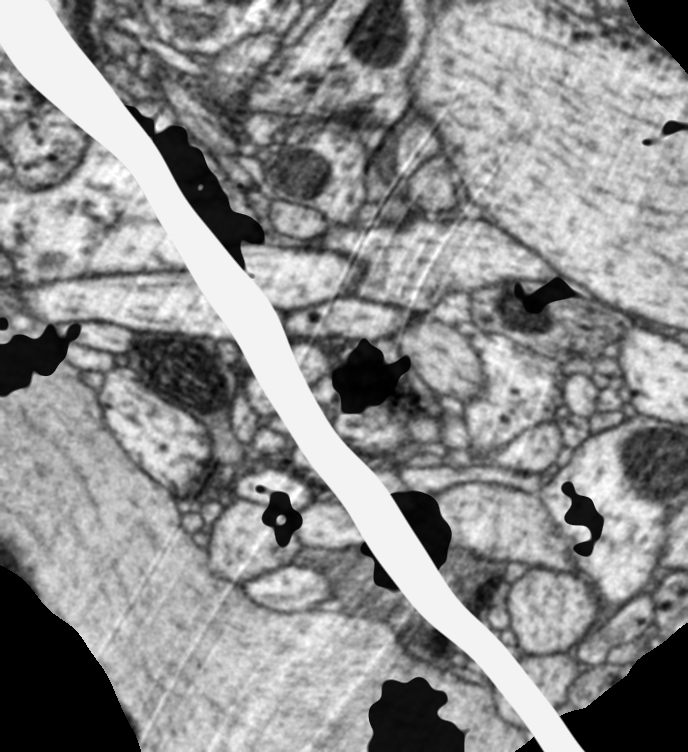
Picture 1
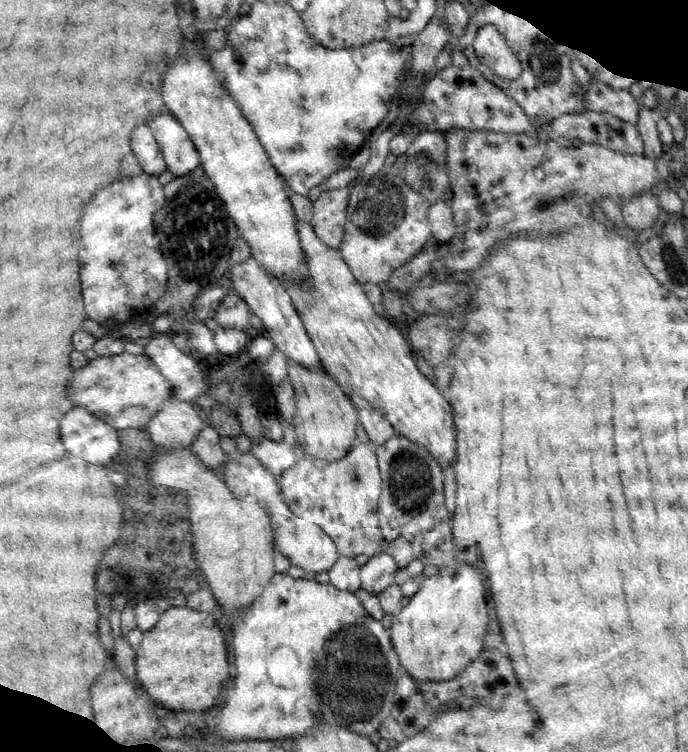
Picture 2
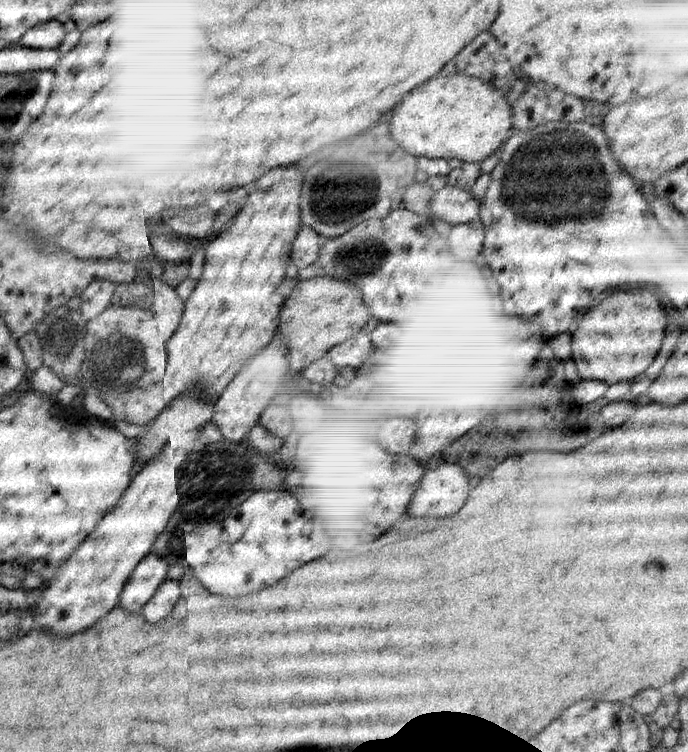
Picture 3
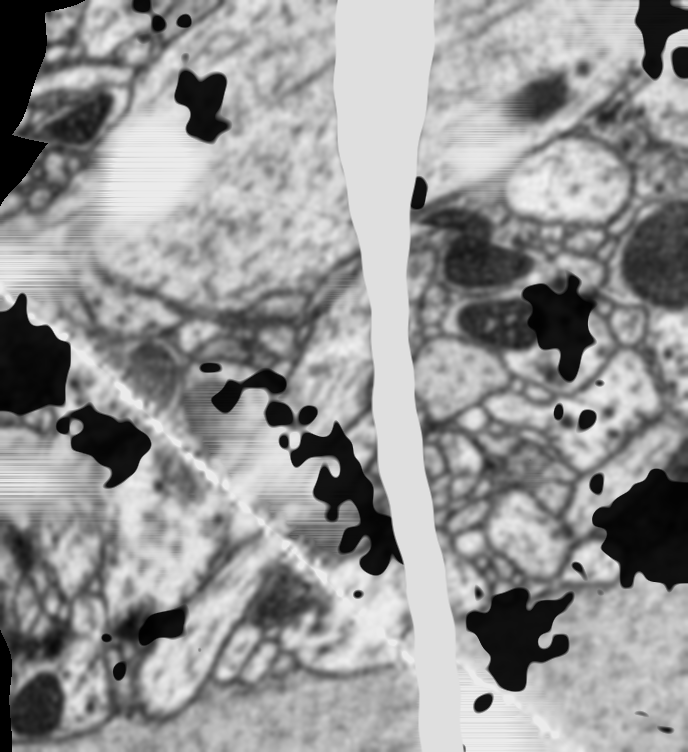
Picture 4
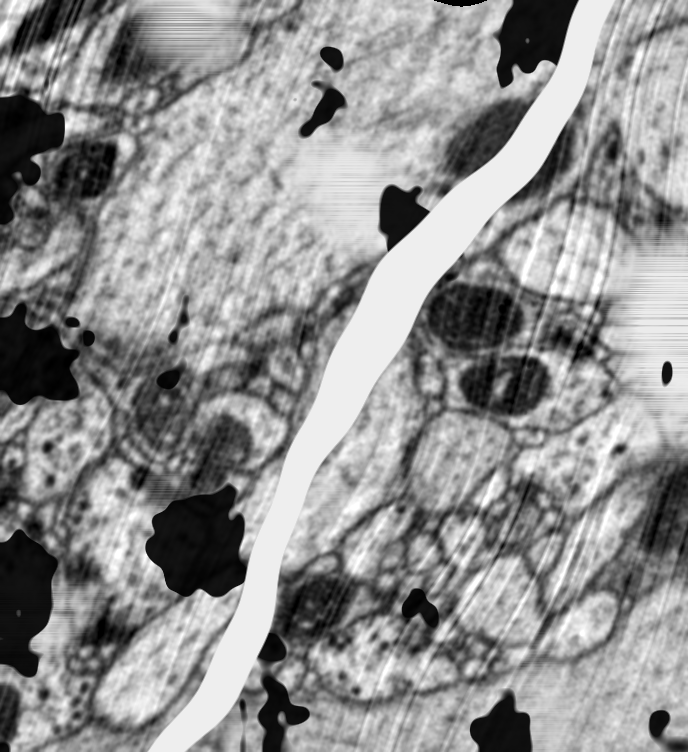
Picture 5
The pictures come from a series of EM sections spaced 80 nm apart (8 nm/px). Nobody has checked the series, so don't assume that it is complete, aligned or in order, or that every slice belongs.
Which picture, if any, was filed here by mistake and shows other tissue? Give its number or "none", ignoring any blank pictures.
none

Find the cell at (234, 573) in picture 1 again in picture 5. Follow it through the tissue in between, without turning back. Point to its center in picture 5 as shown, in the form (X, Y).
(496, 599)

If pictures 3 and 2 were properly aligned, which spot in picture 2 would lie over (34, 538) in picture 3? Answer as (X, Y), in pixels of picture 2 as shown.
(271, 60)

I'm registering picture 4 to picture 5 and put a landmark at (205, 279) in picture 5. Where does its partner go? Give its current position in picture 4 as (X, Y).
(201, 259)

